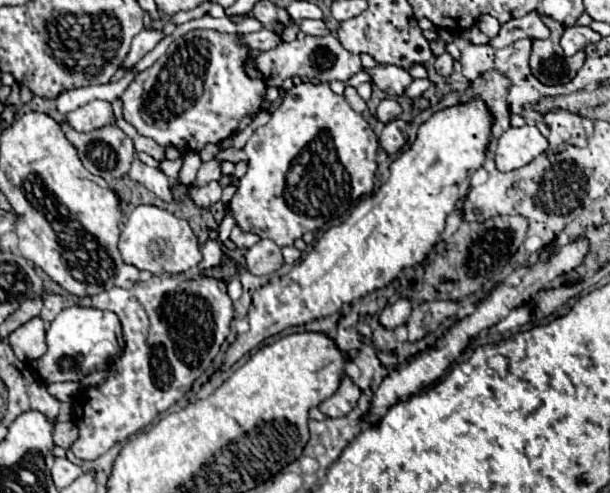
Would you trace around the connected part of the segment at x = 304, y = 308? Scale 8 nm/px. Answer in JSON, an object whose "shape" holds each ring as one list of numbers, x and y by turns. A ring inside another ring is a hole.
{"shape":[[472,101,468,105,458,105,434,113,418,129,416,141,406,151,402,151,400,157,390,165,388,181,374,195,362,199,342,225,328,229,322,235,322,239,314,245,314,249,300,263,296,263,288,275,256,291,256,295,252,297,252,307,248,311,250,331,238,335,236,341,228,347,224,369,232,367,242,355,258,347,264,339,288,327,306,325,310,321,328,317,340,311,344,305,350,305,354,299,360,299,376,289,388,287,404,267,420,263,440,239,446,215,456,209,456,203,462,197,460,185,464,181,468,185,470,173,484,163,484,153,490,141,490,125,492,115,482,101]]}

